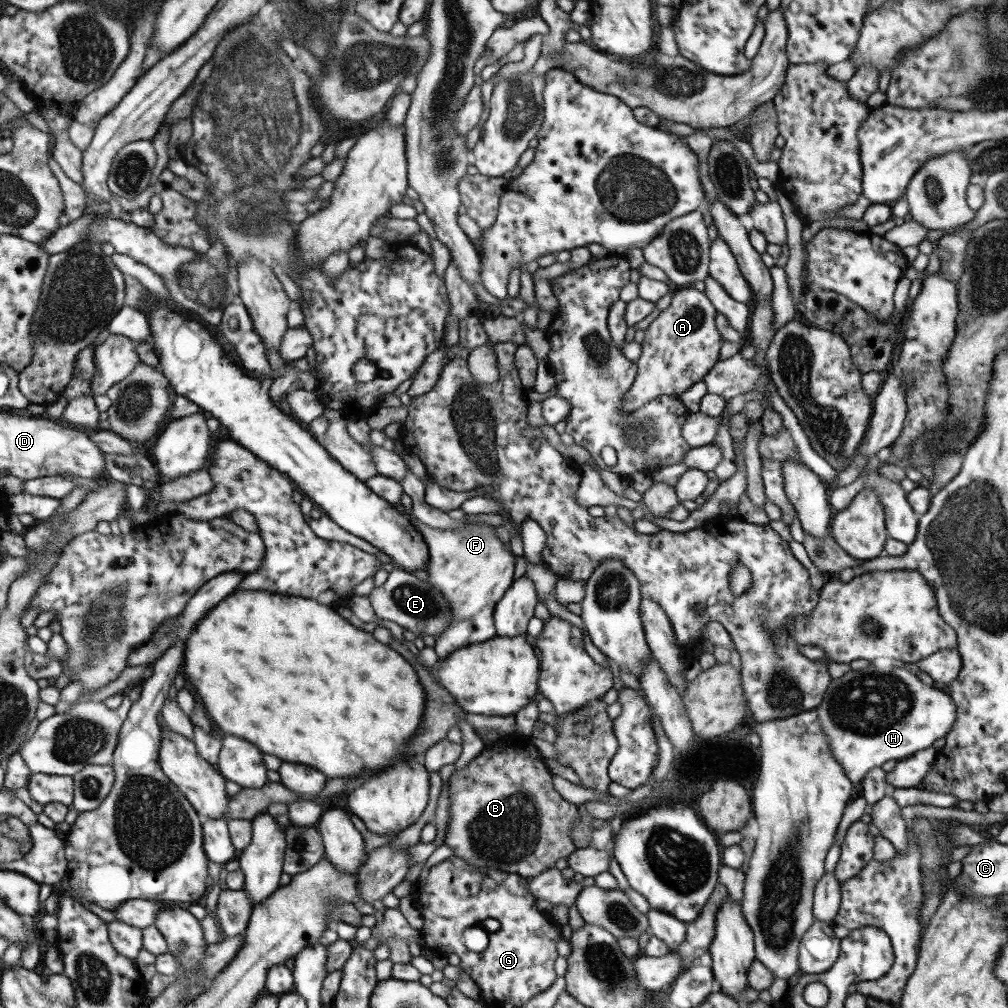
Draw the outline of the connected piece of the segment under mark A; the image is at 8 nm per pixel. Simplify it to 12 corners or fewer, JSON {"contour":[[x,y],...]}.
{"contour":[[674,288],[648,324],[619,409],[702,381],[722,343],[715,307]]}

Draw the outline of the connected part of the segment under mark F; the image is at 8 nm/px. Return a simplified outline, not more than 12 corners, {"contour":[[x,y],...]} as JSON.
{"contour":[[399,502],[428,549],[426,584],[450,622],[437,659],[495,636],[493,608],[512,584],[495,528],[434,529]]}

